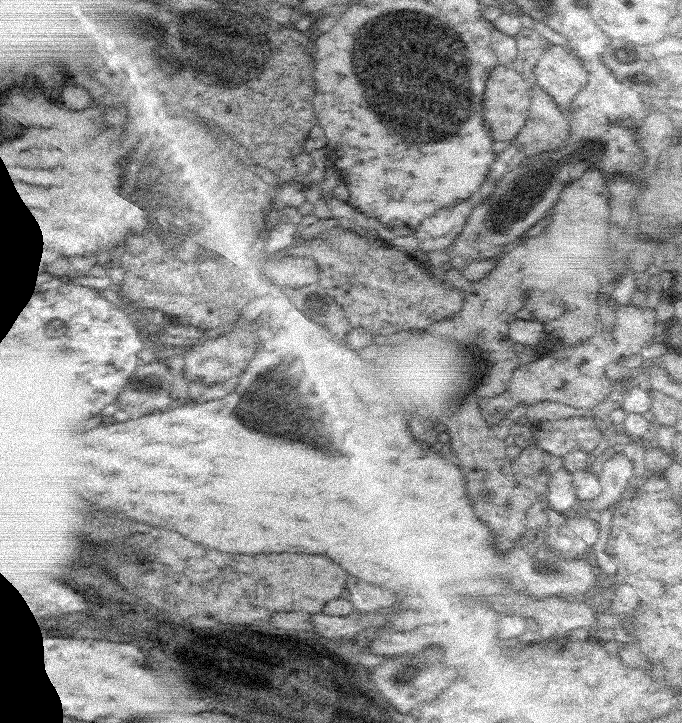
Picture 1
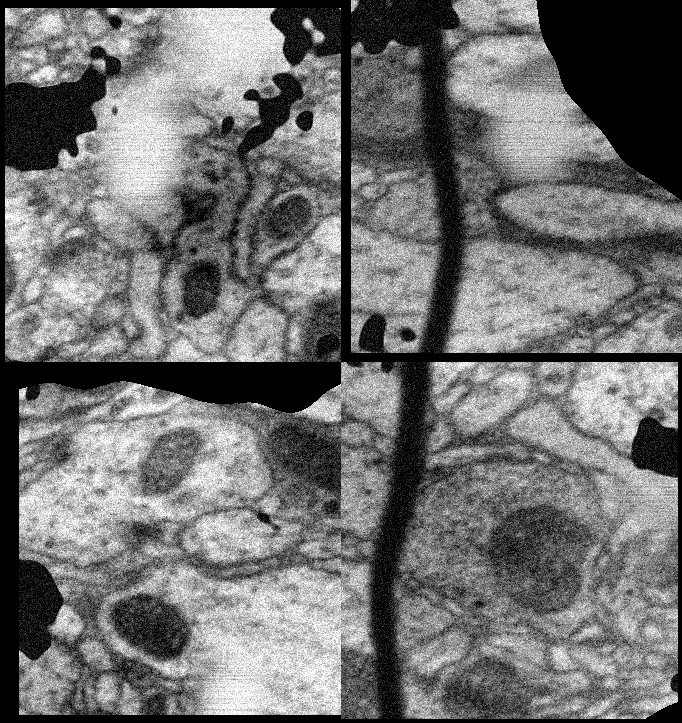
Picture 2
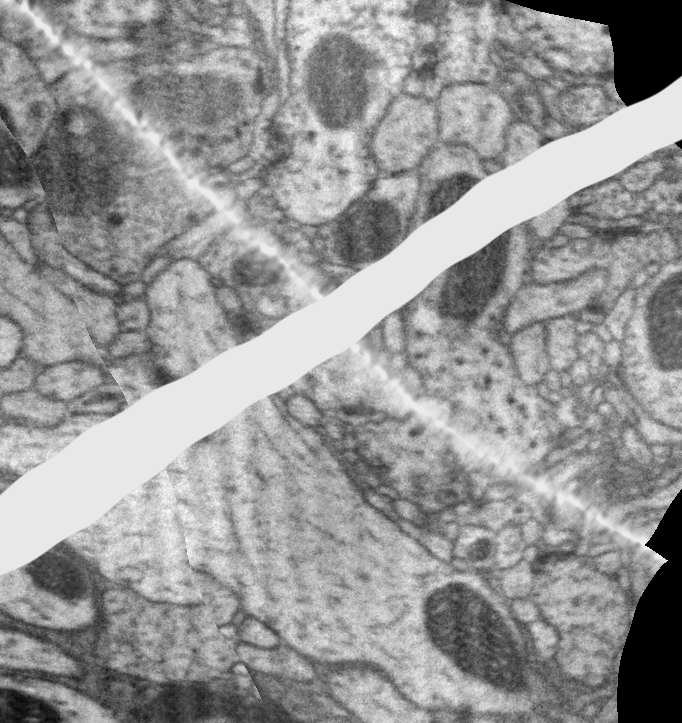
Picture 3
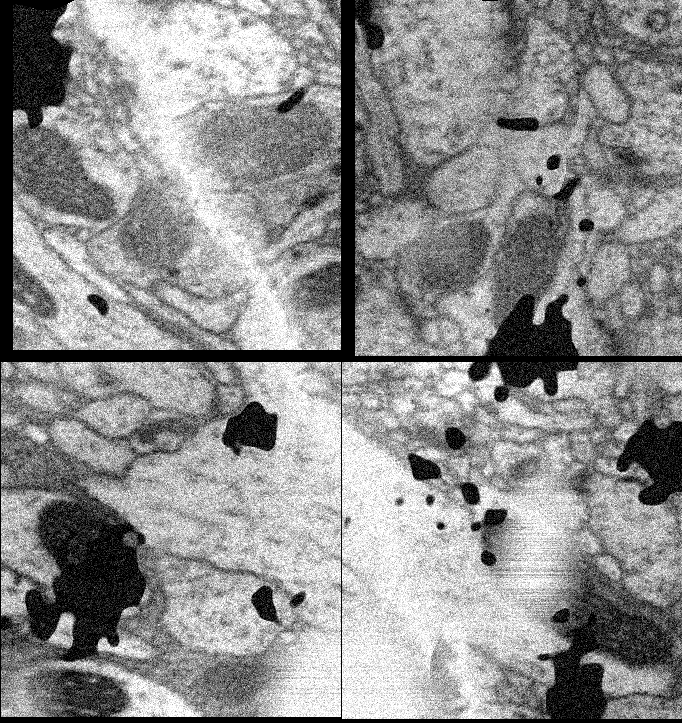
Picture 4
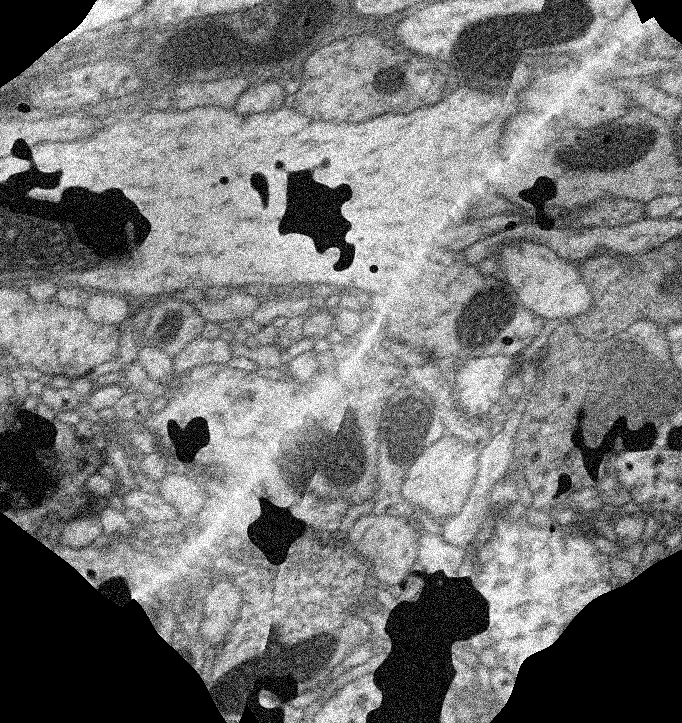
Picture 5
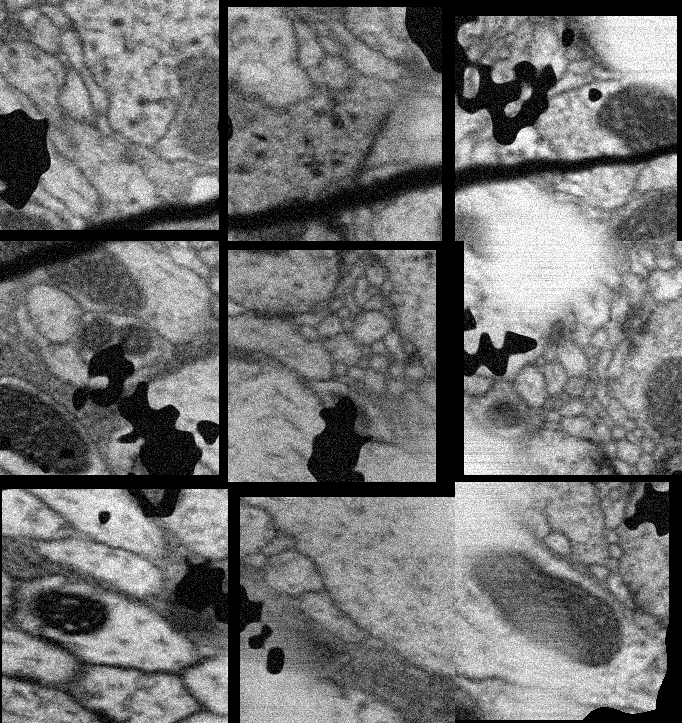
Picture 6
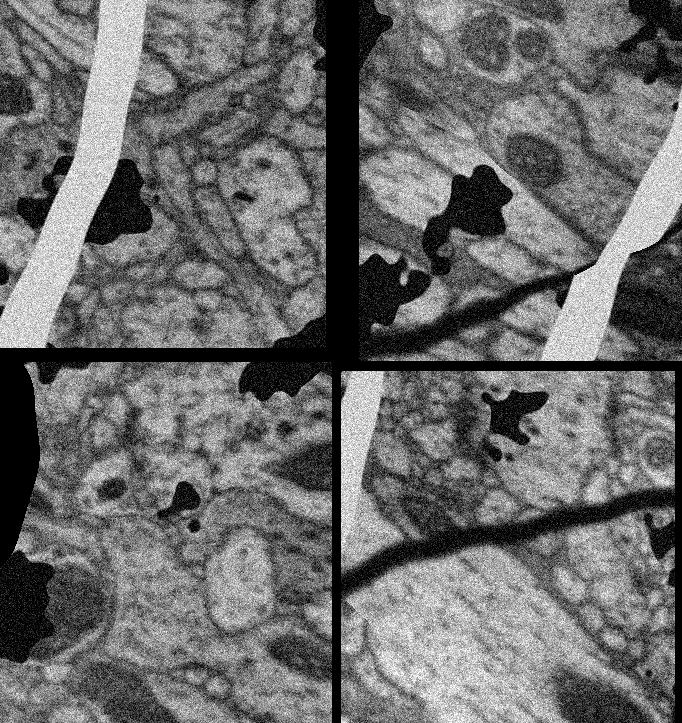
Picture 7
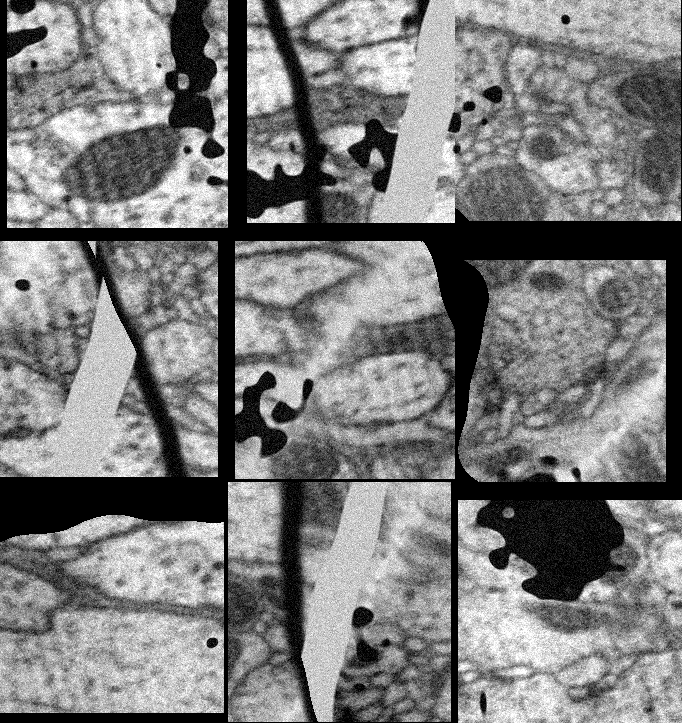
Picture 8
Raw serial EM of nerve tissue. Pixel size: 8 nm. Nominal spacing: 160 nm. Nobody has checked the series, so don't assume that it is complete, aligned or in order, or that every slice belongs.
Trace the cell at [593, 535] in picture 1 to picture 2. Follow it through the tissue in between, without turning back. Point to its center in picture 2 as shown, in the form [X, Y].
[97, 655]

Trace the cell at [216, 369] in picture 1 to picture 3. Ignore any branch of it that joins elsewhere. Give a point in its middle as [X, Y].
[66, 381]

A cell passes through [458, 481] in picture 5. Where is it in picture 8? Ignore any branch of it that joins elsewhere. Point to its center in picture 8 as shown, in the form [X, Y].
[171, 353]

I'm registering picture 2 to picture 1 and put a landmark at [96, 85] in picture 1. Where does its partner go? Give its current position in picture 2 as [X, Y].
[632, 643]

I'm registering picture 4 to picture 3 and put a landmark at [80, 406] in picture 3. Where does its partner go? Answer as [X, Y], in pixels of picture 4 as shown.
[145, 435]

